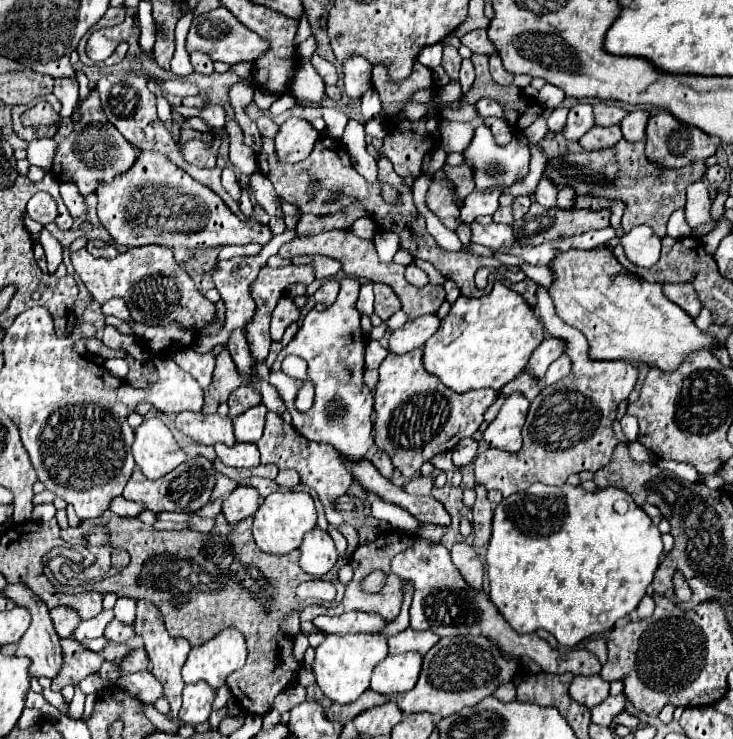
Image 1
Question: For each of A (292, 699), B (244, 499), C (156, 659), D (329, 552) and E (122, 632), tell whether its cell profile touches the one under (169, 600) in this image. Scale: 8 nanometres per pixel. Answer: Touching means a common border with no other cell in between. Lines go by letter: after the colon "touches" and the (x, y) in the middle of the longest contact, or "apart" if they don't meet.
A: touches (282, 690)
B: touches (233, 524)
C: touches (164, 624)
D: touches (301, 568)
E: apart

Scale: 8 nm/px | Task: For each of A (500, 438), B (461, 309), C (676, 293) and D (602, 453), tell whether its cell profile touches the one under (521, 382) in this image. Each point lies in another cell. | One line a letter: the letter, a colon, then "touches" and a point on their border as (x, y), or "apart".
A: touches (520, 395)
B: touches (510, 380)
C: apart
D: touches (536, 393)

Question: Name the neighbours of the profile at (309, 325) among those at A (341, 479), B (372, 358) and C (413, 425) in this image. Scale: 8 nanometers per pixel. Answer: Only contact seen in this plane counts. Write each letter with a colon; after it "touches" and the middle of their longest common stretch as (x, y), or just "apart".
A: touches (317, 442)
B: touches (364, 354)
C: touches (373, 410)

